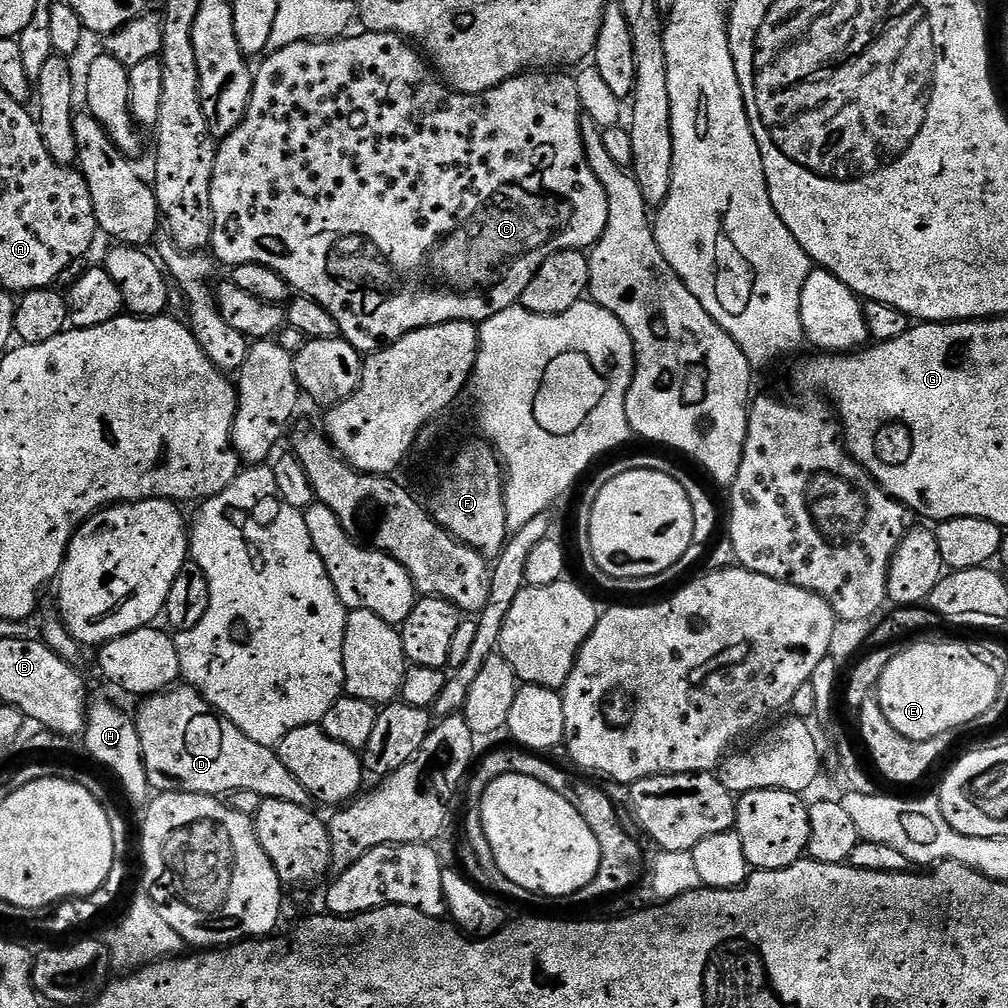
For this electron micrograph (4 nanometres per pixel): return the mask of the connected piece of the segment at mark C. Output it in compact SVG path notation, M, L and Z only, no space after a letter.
M361 31L359 35L349 35L347 38L325 40L323 42L319 40L294 42L277 52L268 52L259 61L259 63L261 62L260 69L257 67L254 72L252 97L250 98L250 106L246 110L246 118L242 122L242 126L238 126L238 130L234 130L234 134L230 134L226 139L219 141L216 149L214 178L210 182L210 206L214 214L210 252L221 265L228 264L229 269L246 266L247 264L257 264L274 270L276 274L285 280L293 293L309 296L310 299L317 300L334 318L334 322L338 322L340 336L343 339L349 340L361 354L371 354L381 352L389 344L398 342L406 334L410 334L419 328L428 328L432 324L449 324L452 320L483 322L489 320L494 314L513 307L526 290L526 286L530 286L534 274L538 274L538 270L542 266L542 262L546 262L546 258L571 248L588 250L595 245L600 235L606 230L608 207L606 206L606 190L602 190L602 182L598 182L598 178L594 178L594 170L590 170L590 162L586 158L584 139L580 129L582 109L576 82L571 75L569 77L563 76L565 73L560 70L529 70L510 78L506 82L502 82L498 86L494 86L490 90L471 96L465 92L455 91L449 88L447 83L442 82L441 77L426 63L425 57L405 37L395 36L392 32Z

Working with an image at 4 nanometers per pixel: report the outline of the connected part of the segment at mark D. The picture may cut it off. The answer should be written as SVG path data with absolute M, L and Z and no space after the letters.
M173 686L143 701L135 713L136 729L142 742L149 785L157 793L193 792L223 797L238 790L254 790L265 800L294 802L309 807L308 791L286 770L279 755L269 745L254 742L234 722L222 719L191 686Z

